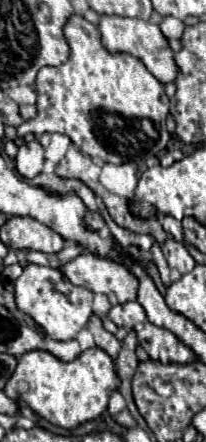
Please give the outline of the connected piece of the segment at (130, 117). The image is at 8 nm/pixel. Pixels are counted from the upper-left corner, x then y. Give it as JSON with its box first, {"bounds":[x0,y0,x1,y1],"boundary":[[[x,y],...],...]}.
{"bounds":[17,16,169,164],"boundary":[[[71,16],[71,20],[63,28],[65,38],[69,42],[71,54],[69,60],[57,68],[41,68],[37,74],[37,116],[33,120],[23,122],[17,126],[17,136],[23,138],[27,134],[41,136],[43,132],[61,132],[71,138],[71,142],[87,156],[99,158],[109,164],[127,164],[139,162],[141,154],[147,160],[157,158],[167,142],[169,130],[165,126],[165,116],[169,114],[169,98],[165,96],[163,84],[141,64],[141,60],[129,54],[111,54],[101,46],[101,34],[95,24],[87,22],[81,16]]]}

